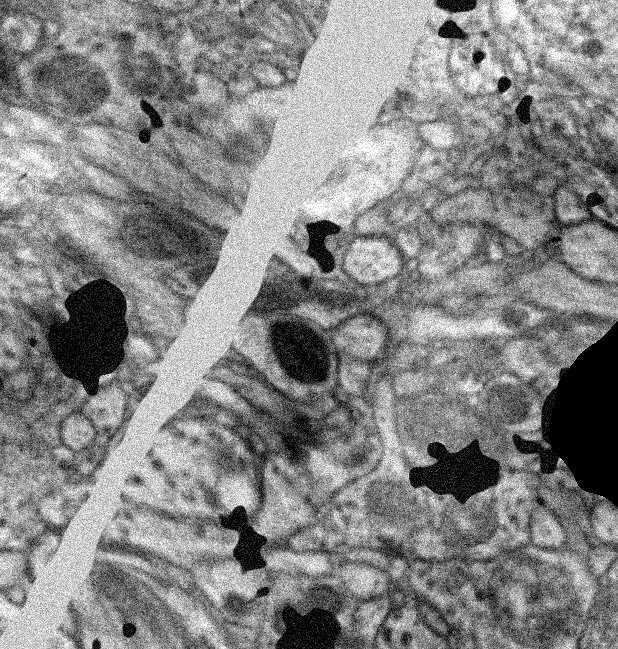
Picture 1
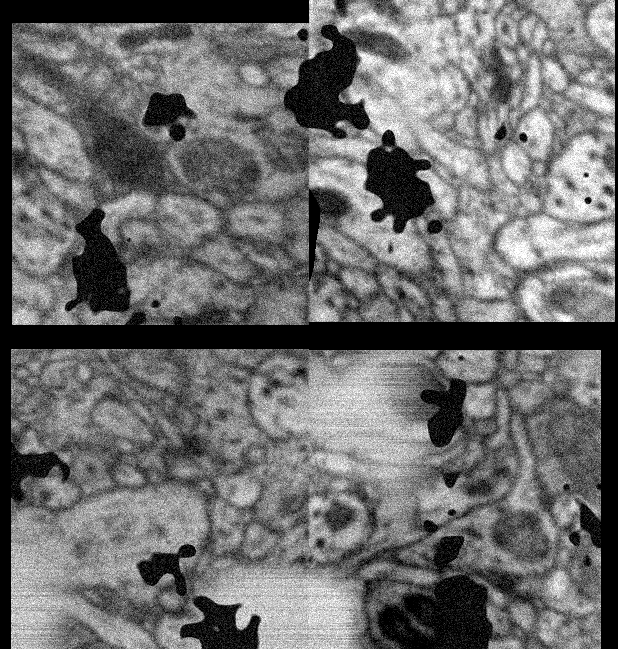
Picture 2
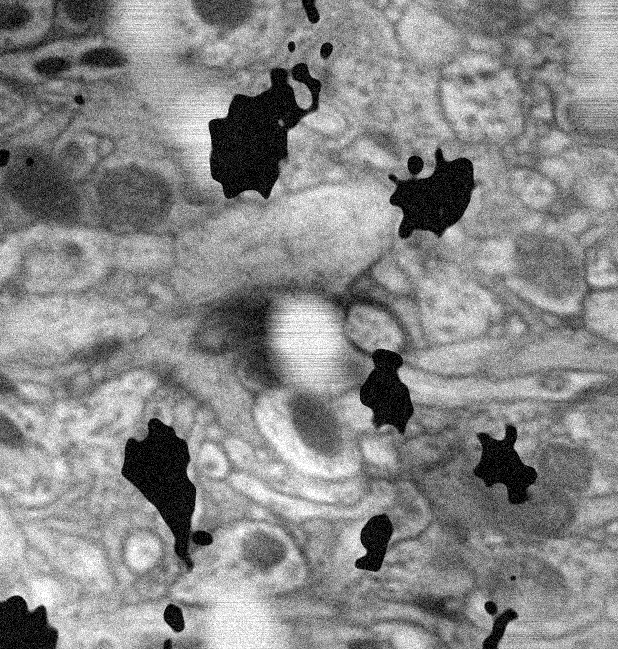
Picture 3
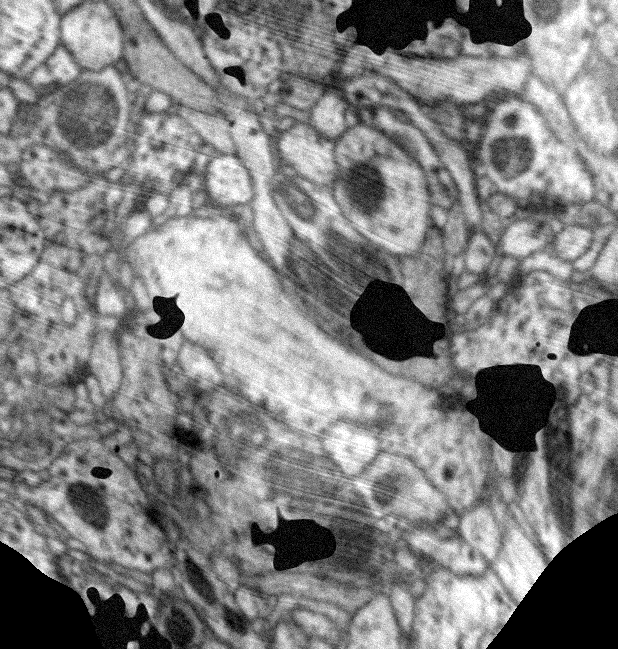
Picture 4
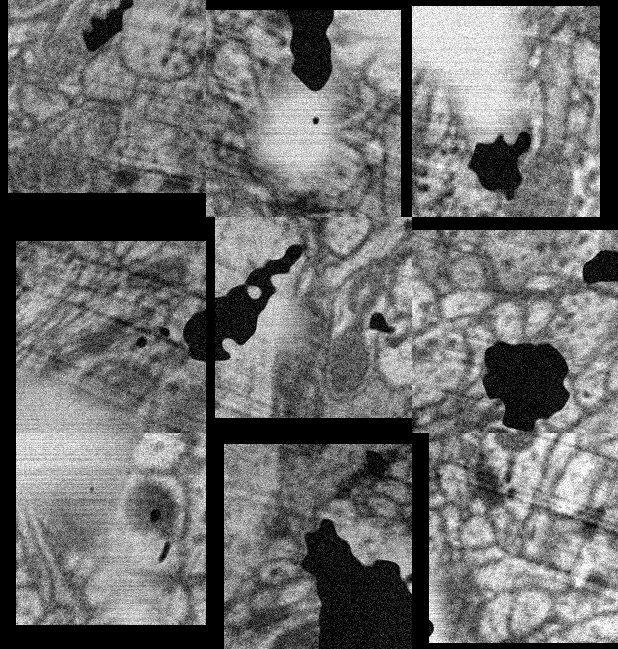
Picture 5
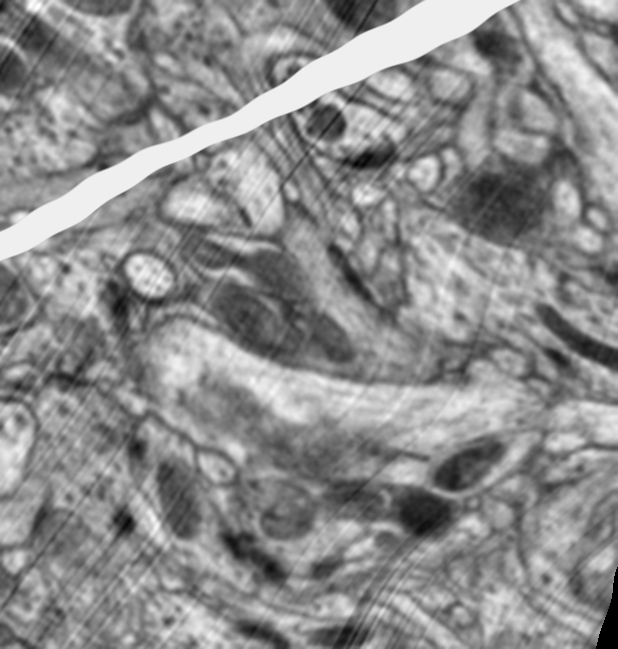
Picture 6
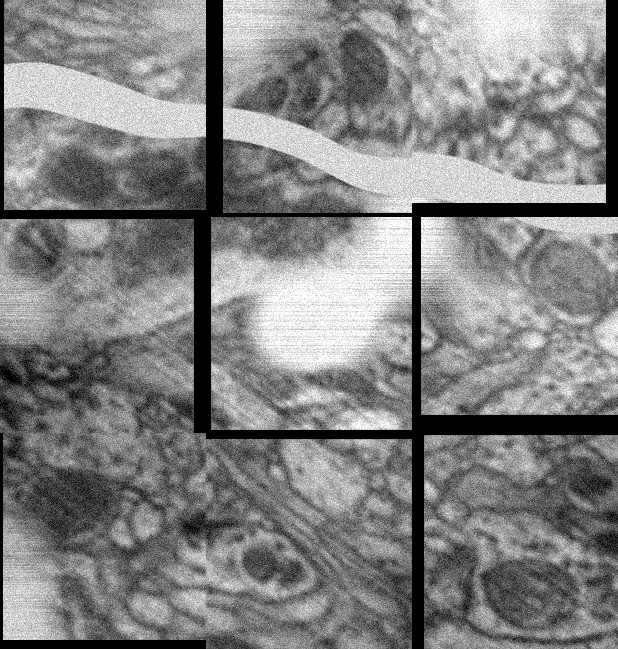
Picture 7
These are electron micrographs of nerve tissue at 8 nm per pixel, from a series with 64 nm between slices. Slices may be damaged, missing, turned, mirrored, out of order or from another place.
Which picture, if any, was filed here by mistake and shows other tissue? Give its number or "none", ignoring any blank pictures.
none

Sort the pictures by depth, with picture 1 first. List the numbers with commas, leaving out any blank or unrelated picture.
1, 2, 3, 4, 5, 6, 7

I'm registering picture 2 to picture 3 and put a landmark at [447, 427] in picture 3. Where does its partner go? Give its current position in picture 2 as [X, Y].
[539, 374]

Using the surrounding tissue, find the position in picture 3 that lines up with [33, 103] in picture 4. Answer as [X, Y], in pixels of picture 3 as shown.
[587, 228]

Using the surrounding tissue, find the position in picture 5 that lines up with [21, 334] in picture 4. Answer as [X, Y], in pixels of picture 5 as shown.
[117, 109]

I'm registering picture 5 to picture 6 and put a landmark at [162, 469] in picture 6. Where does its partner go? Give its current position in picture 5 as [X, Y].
[185, 257]

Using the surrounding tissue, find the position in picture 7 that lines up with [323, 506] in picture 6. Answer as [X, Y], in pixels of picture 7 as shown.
[188, 162]

